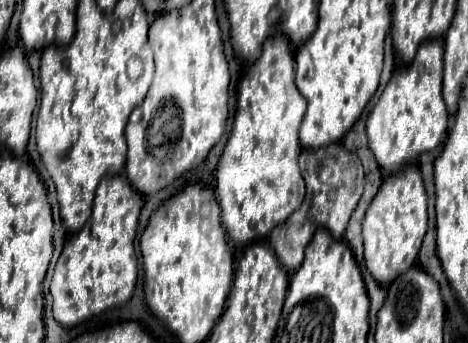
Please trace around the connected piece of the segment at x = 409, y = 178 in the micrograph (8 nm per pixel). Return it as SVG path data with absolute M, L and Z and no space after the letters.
M406 166L402 172L386 178L374 196L362 222L362 236L366 268L380 286L388 286L400 274L404 274L404 270L410 270L416 264L428 224L426 204L428 196L424 190L422 174L416 166Z

